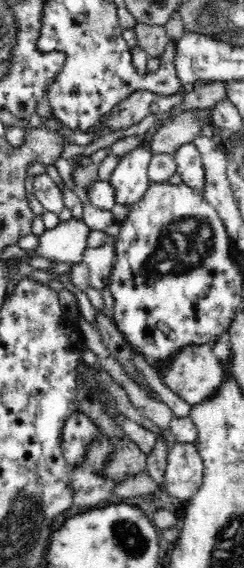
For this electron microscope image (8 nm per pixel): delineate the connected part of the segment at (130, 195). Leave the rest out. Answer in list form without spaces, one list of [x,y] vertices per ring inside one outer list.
[[[145,140],[132,152],[120,157],[118,165],[107,180],[113,188],[115,204],[128,206],[141,199],[151,183],[147,173],[151,158],[148,142]]]

